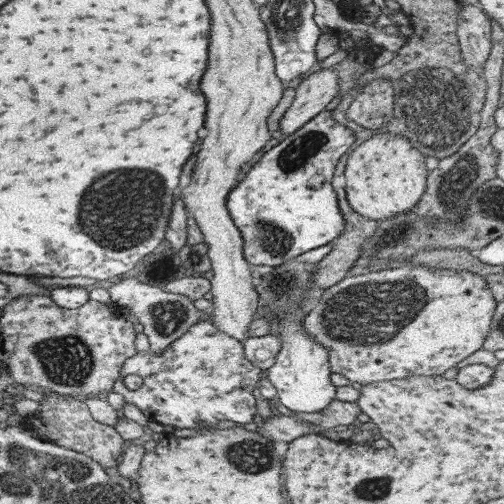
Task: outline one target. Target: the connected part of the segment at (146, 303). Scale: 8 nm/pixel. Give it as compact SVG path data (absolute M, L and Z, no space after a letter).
M134 277L114 279L105 283L104 286L111 304L117 308L125 308L130 312L130 317L143 326L141 332L145 334L149 342L148 350L163 350L195 322L201 320L201 312L194 308L193 301L186 296L167 293L155 285L143 284Z

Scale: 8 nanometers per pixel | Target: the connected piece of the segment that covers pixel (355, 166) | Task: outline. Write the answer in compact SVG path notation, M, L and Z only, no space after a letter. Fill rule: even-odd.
M377 132L350 150L344 163L346 201L357 214L367 219L381 221L403 214L425 192L426 157L412 147L405 136Z

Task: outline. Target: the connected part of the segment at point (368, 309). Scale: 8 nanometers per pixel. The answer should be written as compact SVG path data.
M404 266L395 269L379 270L361 274L361 276L348 275L340 282L327 288L316 302L314 302L304 315L302 329L314 338L323 348L327 349L327 362L331 372L345 377L349 383L356 382L360 385L379 383L394 379L403 379L409 376L438 376L452 368L457 362L482 348L483 341L489 332L491 320L497 306L490 289L481 278L481 274L471 274L465 271L439 270L427 266Z

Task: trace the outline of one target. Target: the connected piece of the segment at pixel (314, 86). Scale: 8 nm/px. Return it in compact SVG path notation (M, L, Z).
M330 67L311 73L294 88L294 99L278 122L278 133L287 136L319 114L336 96L336 74Z

